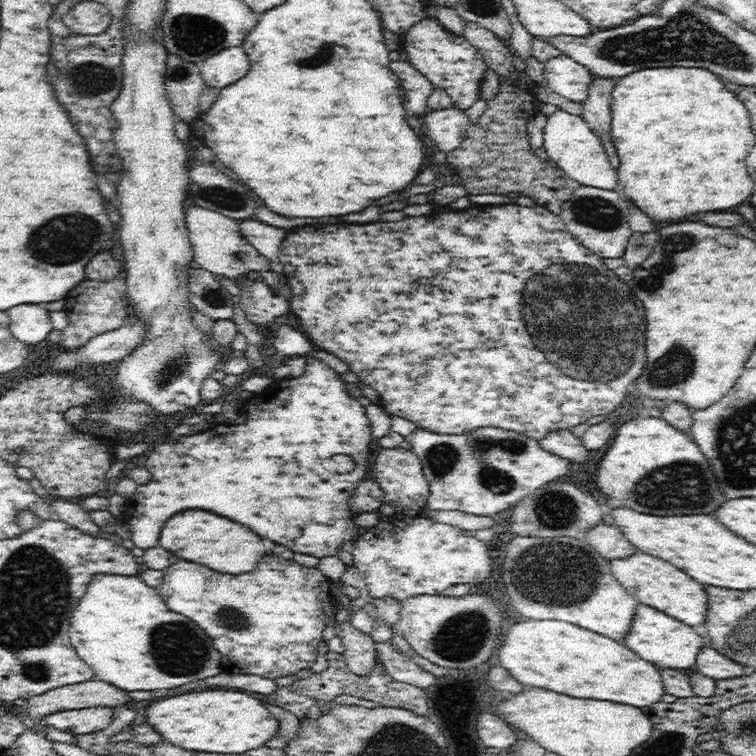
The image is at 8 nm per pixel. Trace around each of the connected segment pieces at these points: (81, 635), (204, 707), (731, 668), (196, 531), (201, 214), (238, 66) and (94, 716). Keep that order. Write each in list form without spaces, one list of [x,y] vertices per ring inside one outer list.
[[[95,574],[74,610],[70,640],[78,656],[94,668],[98,680],[106,680],[128,692],[176,688],[220,672],[220,654],[206,632],[194,620],[168,610],[159,589],[148,586],[139,575]]]
[[[204,690],[166,698],[148,706],[146,720],[168,742],[186,750],[242,754],[264,746],[279,729],[277,718],[254,696],[236,690]]]
[[[702,647],[696,659],[700,673],[713,679],[736,678],[746,674],[747,667],[718,652],[714,647]]]
[[[184,510],[182,514],[174,514],[174,518],[166,522],[160,534],[159,545],[184,560],[206,564],[212,570],[228,574],[242,574],[254,570],[258,560],[266,554],[264,540],[258,538],[258,534],[238,522],[230,522],[228,518],[210,514],[206,510]]]
[[[189,203],[184,206],[184,214],[191,247],[194,251],[193,260],[197,262],[197,266],[212,274],[220,274],[229,280],[235,280],[238,276],[252,272],[252,270],[271,270],[270,261],[240,233],[239,221]]]
[[[242,45],[231,46],[203,60],[199,64],[202,79],[207,87],[225,89],[228,84],[248,74],[250,60]]]
[[[97,706],[49,714],[44,718],[43,723],[64,732],[82,735],[104,730],[112,722],[112,719],[112,707]]]

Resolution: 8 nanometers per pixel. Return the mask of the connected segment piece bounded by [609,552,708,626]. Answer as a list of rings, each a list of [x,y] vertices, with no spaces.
[[[634,552],[626,558],[614,558],[609,563],[612,574],[631,596],[636,597],[639,603],[661,610],[688,626],[703,624],[706,620],[706,600],[708,600],[706,592],[698,582],[694,582],[694,578],[690,578],[676,566],[644,552]]]

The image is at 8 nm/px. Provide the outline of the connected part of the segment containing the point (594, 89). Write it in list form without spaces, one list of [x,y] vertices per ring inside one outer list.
[[[595,77],[588,88],[588,98],[584,100],[581,117],[598,136],[611,134],[612,91],[617,80]]]

